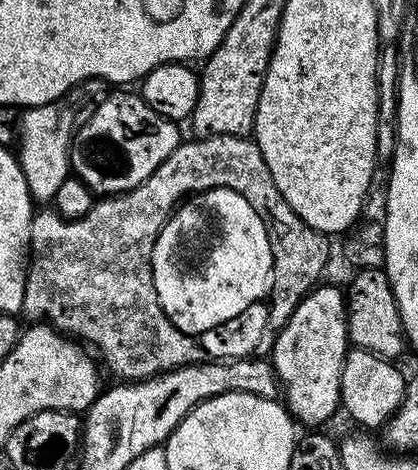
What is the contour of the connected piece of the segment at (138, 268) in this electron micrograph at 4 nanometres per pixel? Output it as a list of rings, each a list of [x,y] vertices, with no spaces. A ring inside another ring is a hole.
[[[211,135],[208,139],[194,138],[192,142],[182,142],[181,146],[175,149],[175,153],[171,153],[171,157],[167,157],[167,161],[163,161],[163,165],[159,165],[159,169],[155,169],[155,173],[151,173],[147,181],[143,181],[143,185],[125,191],[122,195],[105,197],[94,202],[93,208],[82,219],[65,219],[55,209],[38,210],[33,217],[29,230],[31,258],[27,263],[21,306],[23,315],[26,315],[29,321],[47,321],[54,331],[60,331],[62,335],[88,345],[94,352],[101,351],[110,373],[117,381],[153,379],[156,375],[180,367],[189,367],[206,358],[204,349],[194,336],[175,333],[172,321],[160,307],[153,280],[155,241],[183,197],[192,197],[216,187],[227,187],[245,197],[255,209],[255,213],[265,222],[273,258],[273,277],[268,289],[267,304],[269,321],[274,328],[284,327],[311,287],[307,275],[301,275],[301,267],[311,267],[313,261],[309,261],[309,255],[317,259],[317,255],[321,253],[317,247],[317,239],[322,234],[311,229],[311,225],[304,223],[293,212],[291,205],[287,205],[287,201],[273,183],[271,173],[263,161],[263,153],[259,153],[256,142],[240,135]]]

